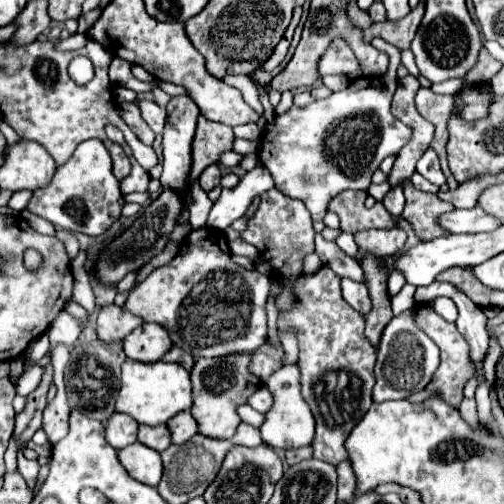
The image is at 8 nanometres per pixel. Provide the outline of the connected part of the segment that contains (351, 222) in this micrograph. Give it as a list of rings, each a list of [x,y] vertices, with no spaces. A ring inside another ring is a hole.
[[[347,191],[337,195],[329,203],[329,211],[337,213],[341,219],[343,231],[357,233],[361,229],[392,229],[395,227],[389,211],[383,207],[382,202],[376,202],[374,207],[367,208],[363,205],[367,193],[365,191]]]

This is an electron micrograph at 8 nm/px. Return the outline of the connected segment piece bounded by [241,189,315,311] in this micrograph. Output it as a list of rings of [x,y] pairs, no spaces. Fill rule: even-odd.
[[[269,189],[269,193],[265,193],[261,197],[261,205],[259,205],[257,213],[251,217],[247,229],[243,231],[241,237],[245,241],[253,243],[265,261],[275,265],[275,271],[283,277],[283,285],[285,285],[283,293],[277,297],[277,307],[279,307],[279,311],[291,309],[291,305],[295,301],[291,287],[293,287],[293,281],[303,273],[301,261],[307,253],[315,251],[315,245],[313,245],[315,229],[313,229],[313,221],[311,221],[307,207],[299,199],[291,199],[277,189]]]

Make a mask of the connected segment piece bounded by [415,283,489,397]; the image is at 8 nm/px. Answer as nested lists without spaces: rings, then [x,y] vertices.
[[[433,283],[429,287],[417,287],[415,291],[415,301],[417,303],[425,303],[431,301],[433,295],[445,295],[451,297],[459,309],[459,319],[457,319],[457,329],[459,333],[465,337],[465,341],[471,345],[471,357],[473,361],[479,361],[477,365],[477,373],[475,377],[465,385],[465,397],[473,397],[475,395],[475,387],[483,375],[483,355],[487,351],[489,345],[489,335],[485,331],[485,315],[481,313],[481,309],[469,299],[465,297],[465,293],[461,293],[457,287],[449,285],[449,283]]]

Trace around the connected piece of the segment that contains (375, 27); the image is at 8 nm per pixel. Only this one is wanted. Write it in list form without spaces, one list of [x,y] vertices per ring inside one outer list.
[[[419,3],[407,17],[403,17],[397,23],[393,21],[373,23],[371,27],[364,29],[364,39],[371,42],[375,37],[380,37],[399,49],[407,49],[417,33],[417,25],[421,23],[423,13],[425,13],[425,3]]]

